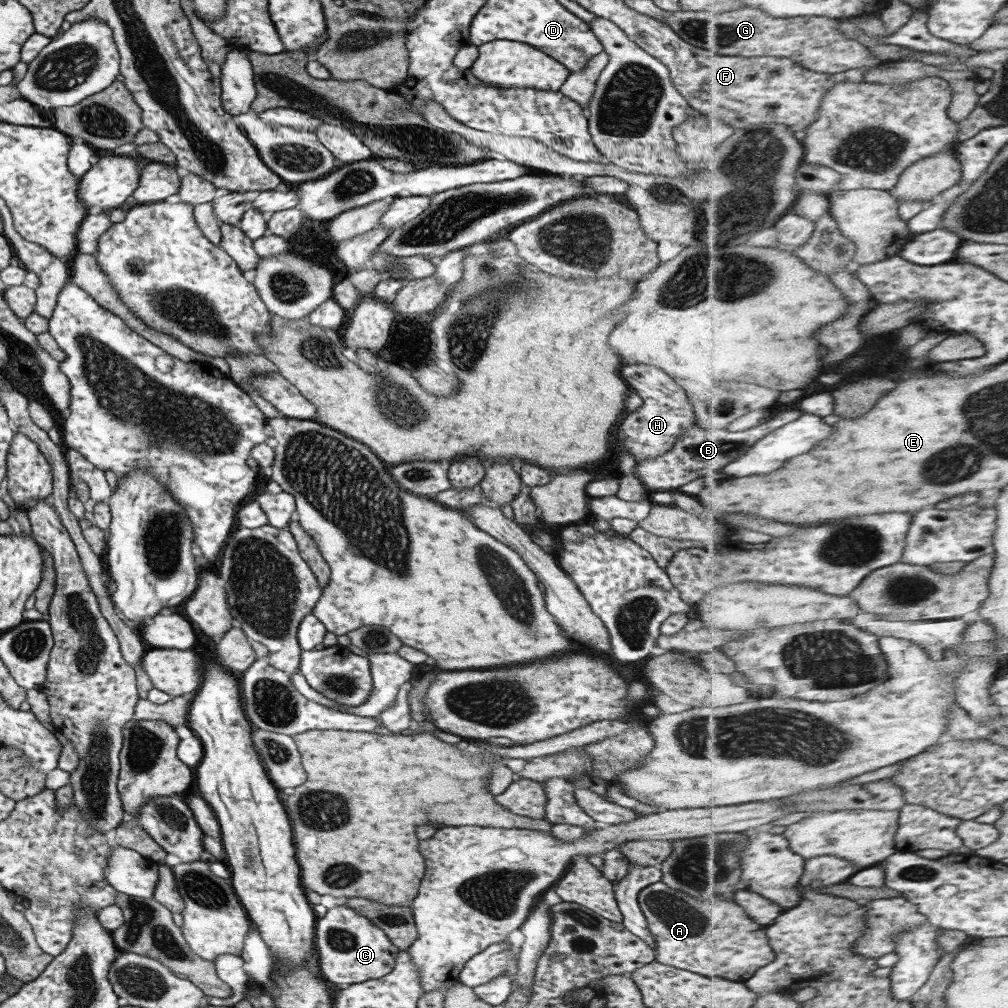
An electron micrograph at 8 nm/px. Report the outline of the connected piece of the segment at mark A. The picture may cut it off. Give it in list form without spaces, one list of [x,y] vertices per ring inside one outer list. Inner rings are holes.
[[[661,881],[644,886],[636,896],[638,907],[647,922],[649,932],[654,936],[656,944],[654,959],[665,966],[688,970],[707,977],[725,977],[733,982],[745,983],[760,968],[766,967],[776,959],[776,952],[768,941],[767,926],[763,926],[751,919],[745,909],[734,899],[710,898],[699,900],[687,896],[684,892],[673,890]]]

